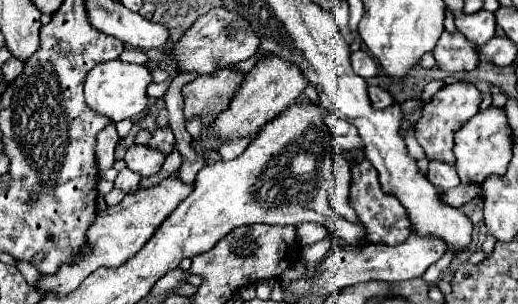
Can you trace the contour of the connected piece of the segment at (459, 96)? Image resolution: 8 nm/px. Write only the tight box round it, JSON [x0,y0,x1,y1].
[416,82,482,164]

